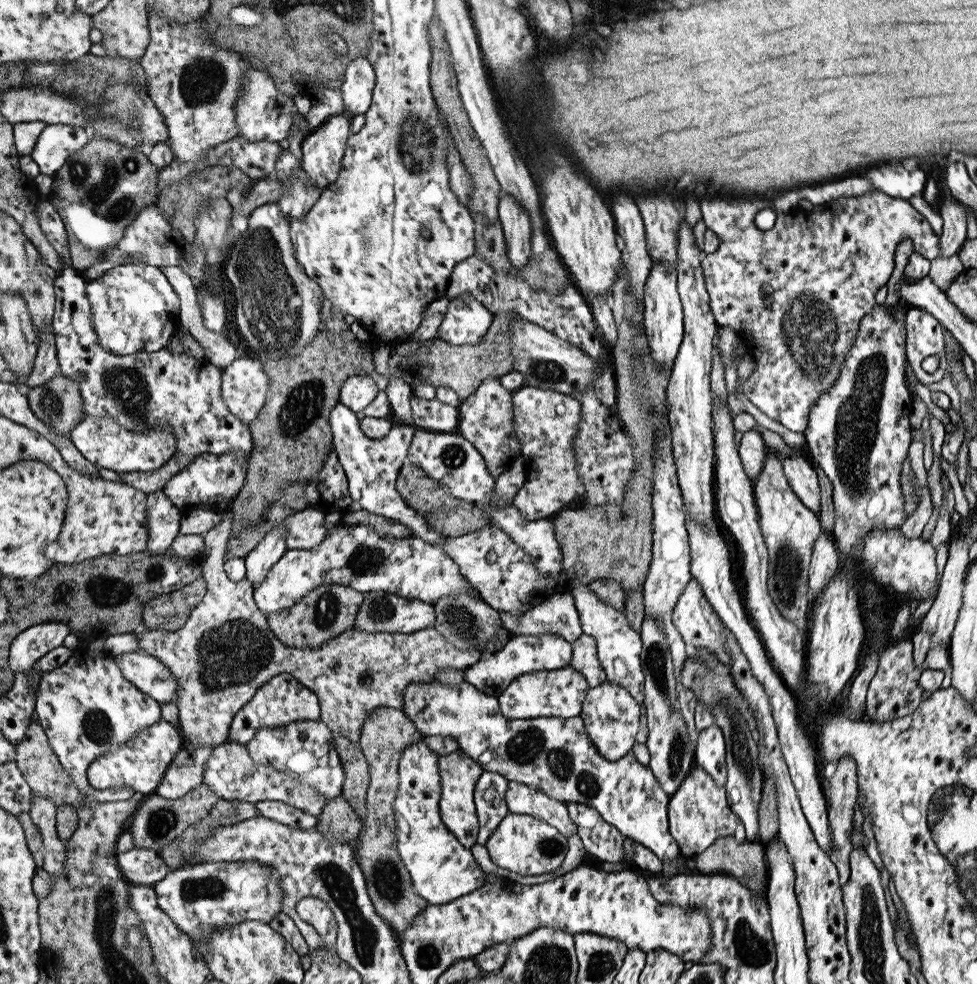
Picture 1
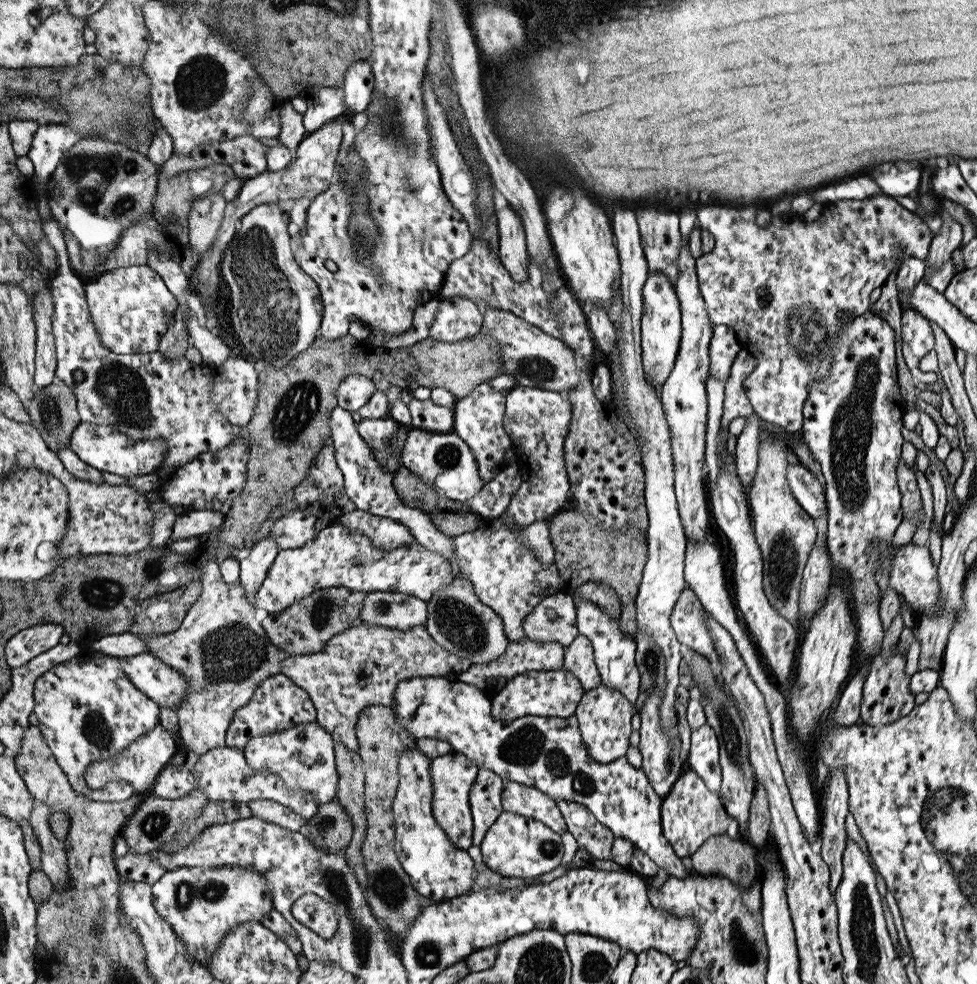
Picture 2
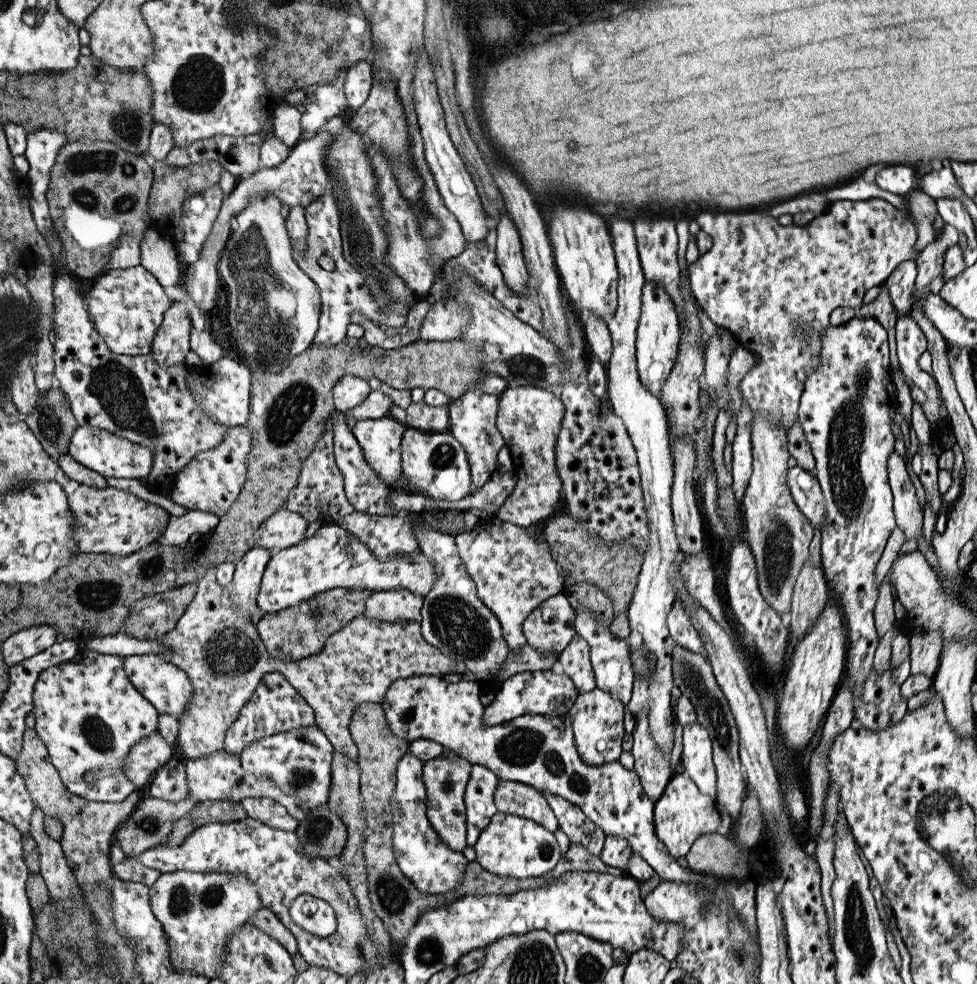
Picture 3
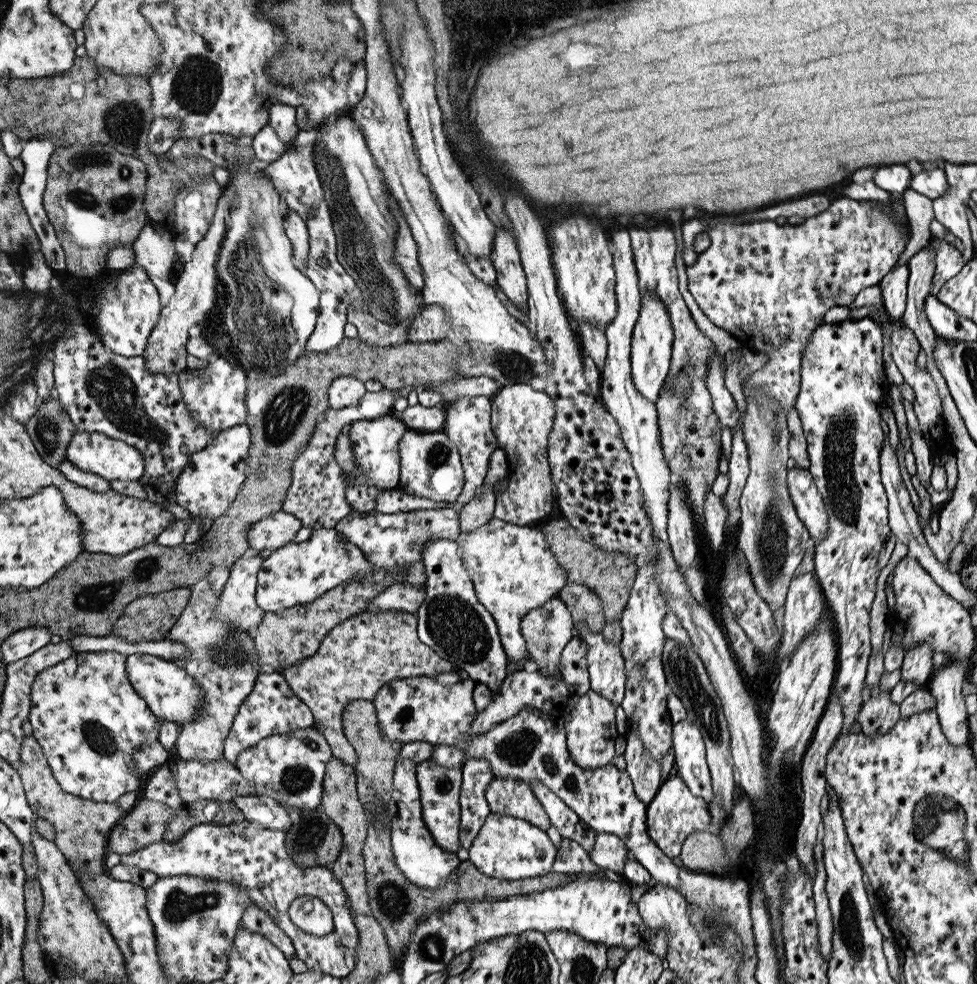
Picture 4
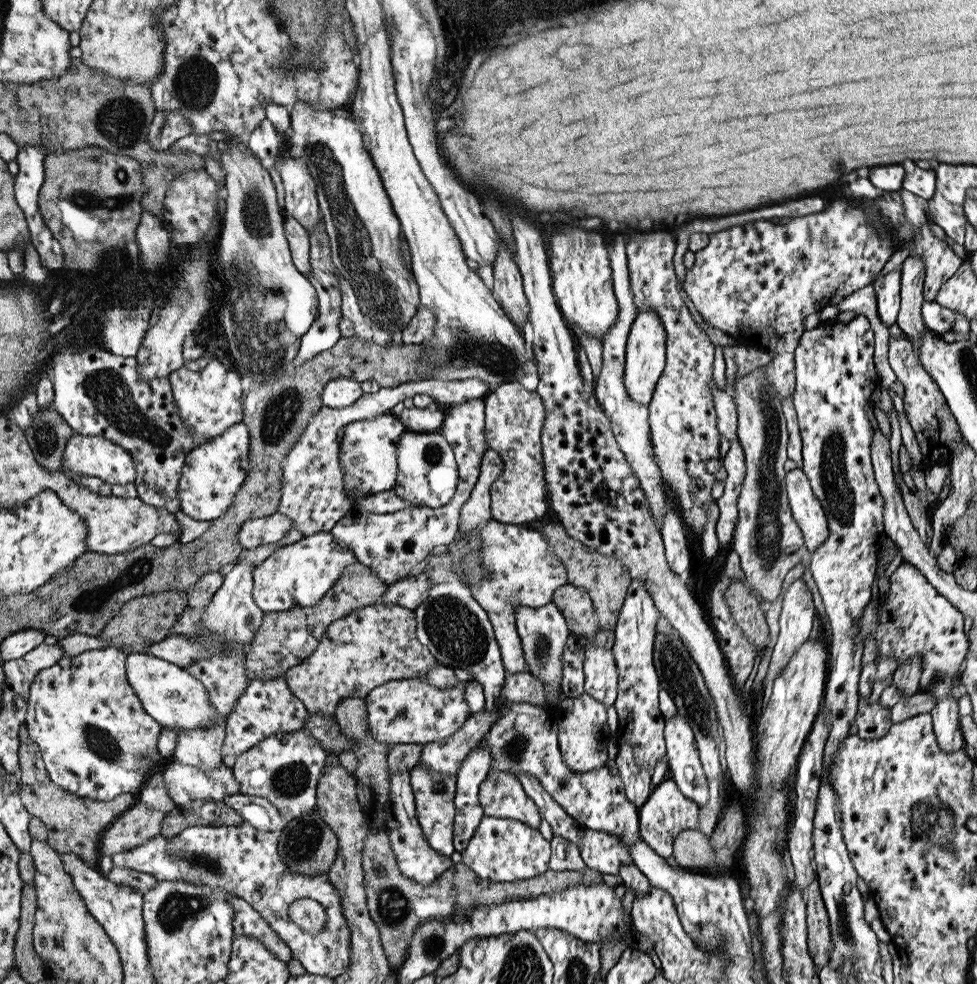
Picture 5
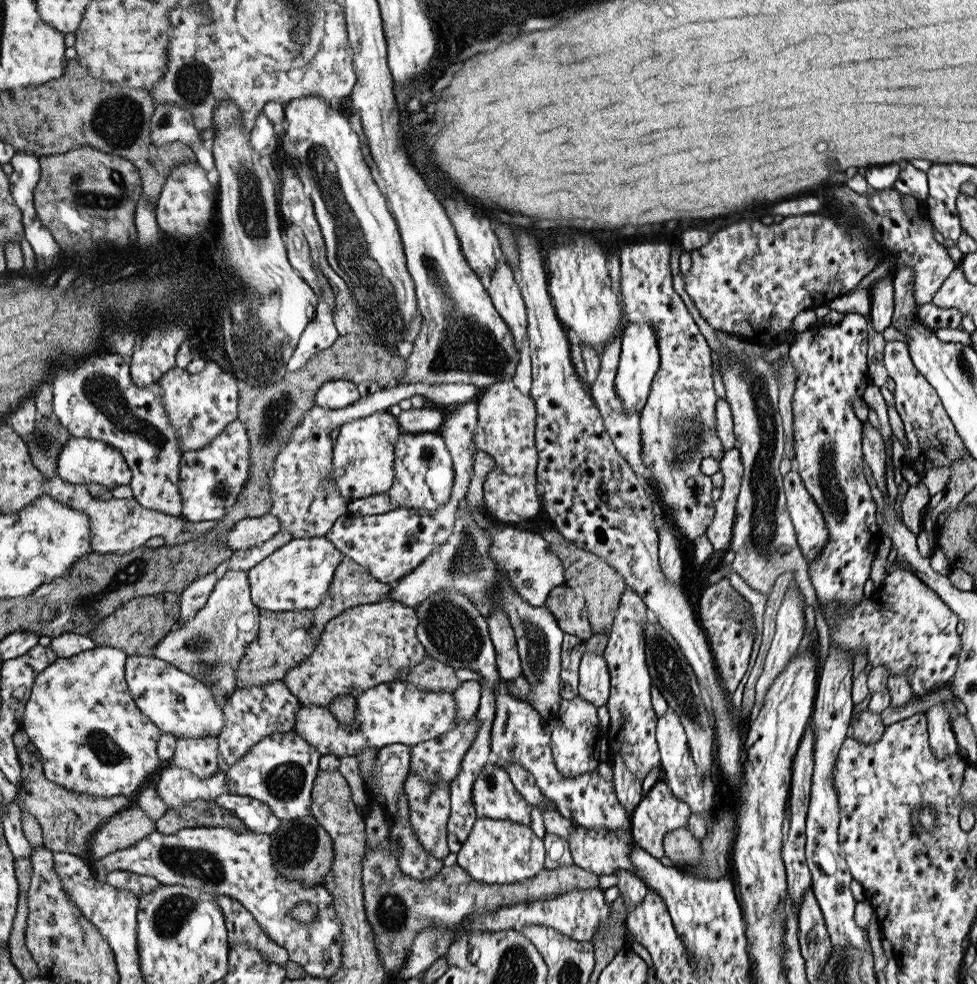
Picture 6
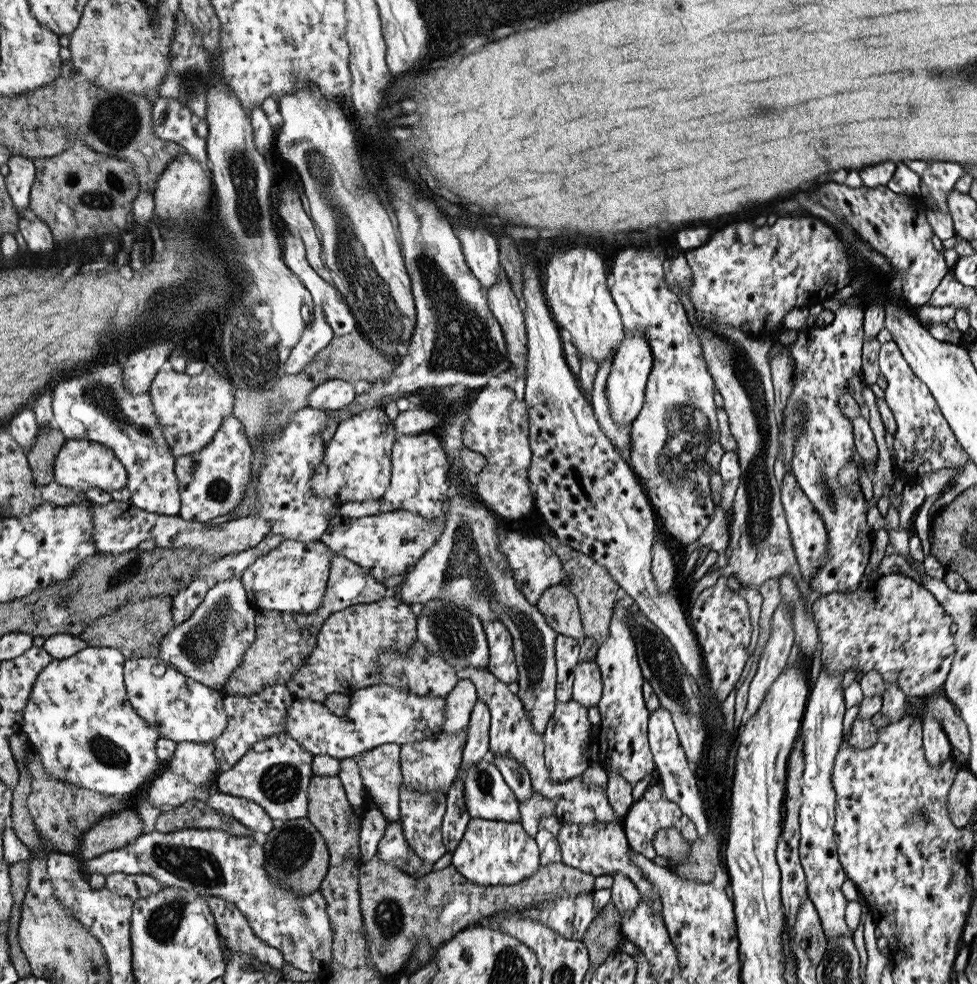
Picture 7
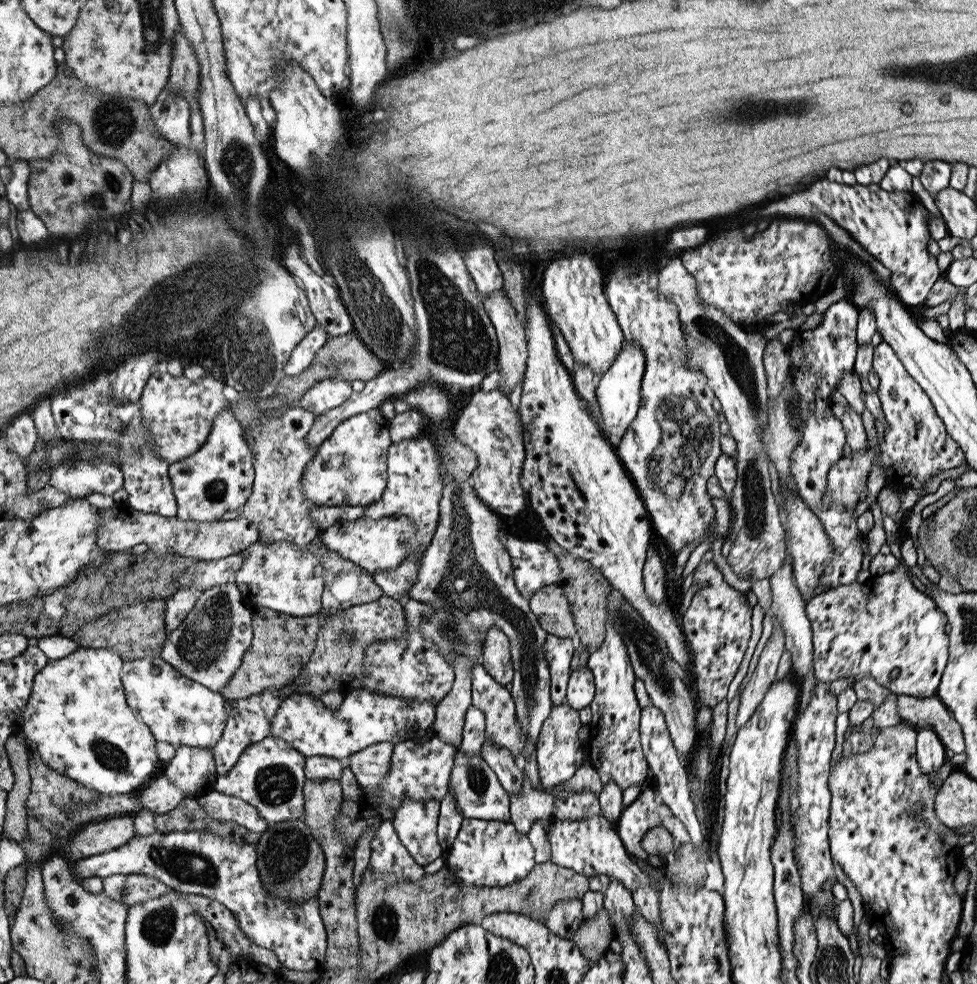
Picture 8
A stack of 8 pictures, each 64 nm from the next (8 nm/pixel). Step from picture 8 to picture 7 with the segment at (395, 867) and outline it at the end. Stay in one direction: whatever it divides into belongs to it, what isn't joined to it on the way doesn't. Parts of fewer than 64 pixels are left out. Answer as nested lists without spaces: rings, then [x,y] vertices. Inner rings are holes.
[[[389,818],[389,824],[385,826],[381,840],[377,842],[377,858],[381,858],[381,862],[385,864],[395,864],[399,870],[405,868],[407,846],[403,840],[401,826],[393,818]]]

